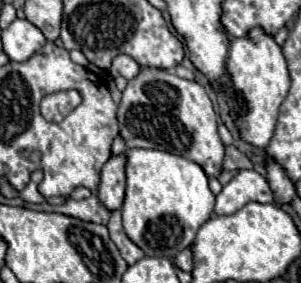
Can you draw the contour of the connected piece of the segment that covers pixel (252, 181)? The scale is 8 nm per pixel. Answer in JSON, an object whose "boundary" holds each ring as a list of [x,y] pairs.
{"boundary":[[[240,170],[216,196],[216,214],[234,214],[248,202],[272,202],[274,194],[268,180],[256,170]]]}

